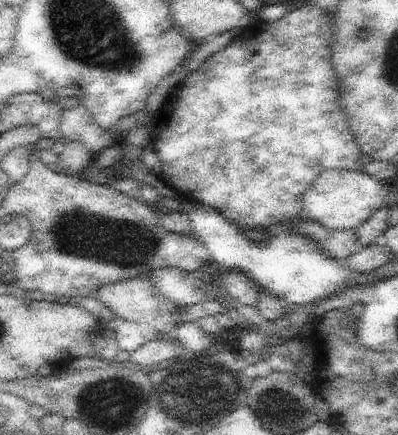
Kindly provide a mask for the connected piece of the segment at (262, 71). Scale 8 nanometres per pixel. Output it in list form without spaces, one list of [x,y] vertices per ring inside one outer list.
[[[314,4],[302,6],[302,8],[288,11],[282,18],[273,23],[262,20],[252,28],[246,27],[243,32],[233,38],[233,41],[226,48],[209,56],[197,70],[188,73],[184,82],[170,93],[162,105],[162,112],[158,112],[151,130],[149,145],[161,162],[160,172],[155,173],[155,175],[170,188],[180,192],[183,198],[205,202],[241,230],[246,230],[256,227],[270,228],[270,226],[276,226],[285,221],[294,222],[296,218],[302,216],[305,192],[324,170],[336,168],[361,171],[364,165],[360,159],[362,152],[360,152],[360,146],[356,144],[356,138],[354,138],[350,126],[348,126],[348,120],[346,120],[346,114],[342,108],[342,100],[338,98],[340,84],[338,84],[338,76],[336,76],[336,70],[332,64],[332,27],[333,14],[329,9],[323,9]]]

